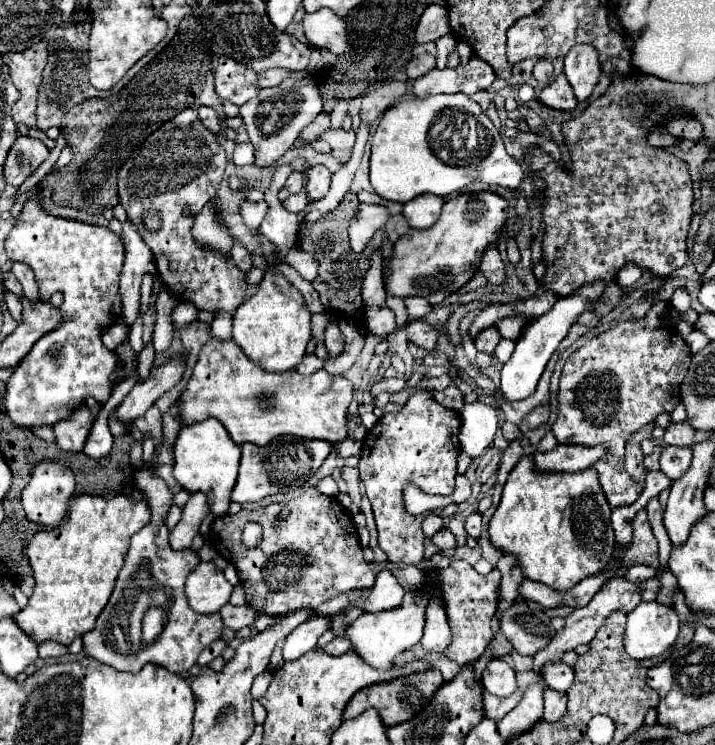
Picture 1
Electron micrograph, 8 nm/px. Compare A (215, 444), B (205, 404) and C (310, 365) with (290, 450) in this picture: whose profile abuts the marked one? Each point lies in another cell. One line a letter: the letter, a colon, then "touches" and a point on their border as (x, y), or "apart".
A: touches (237, 473)
B: touches (288, 435)
C: apart

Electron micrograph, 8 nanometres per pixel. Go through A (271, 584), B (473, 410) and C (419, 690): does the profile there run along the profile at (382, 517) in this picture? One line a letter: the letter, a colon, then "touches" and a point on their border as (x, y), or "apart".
A: touches (404, 566)
B: touches (458, 431)
C: apart

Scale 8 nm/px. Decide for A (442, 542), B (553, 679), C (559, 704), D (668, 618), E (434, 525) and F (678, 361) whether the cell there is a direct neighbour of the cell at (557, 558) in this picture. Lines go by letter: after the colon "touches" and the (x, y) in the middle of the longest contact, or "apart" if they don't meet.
A: apart
B: apart
C: apart
D: apart
E: apart
F: touches (601, 488)

